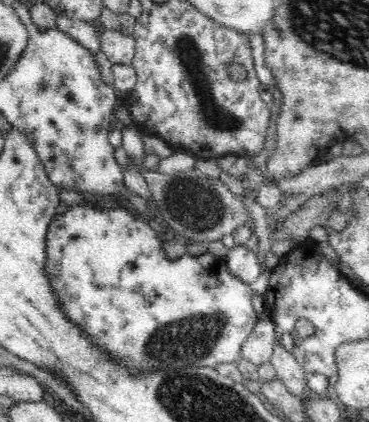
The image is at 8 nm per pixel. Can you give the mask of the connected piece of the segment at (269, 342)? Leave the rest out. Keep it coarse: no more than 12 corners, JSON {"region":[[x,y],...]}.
{"region":[[266,309],[247,337],[241,358],[269,363],[276,345]]}

